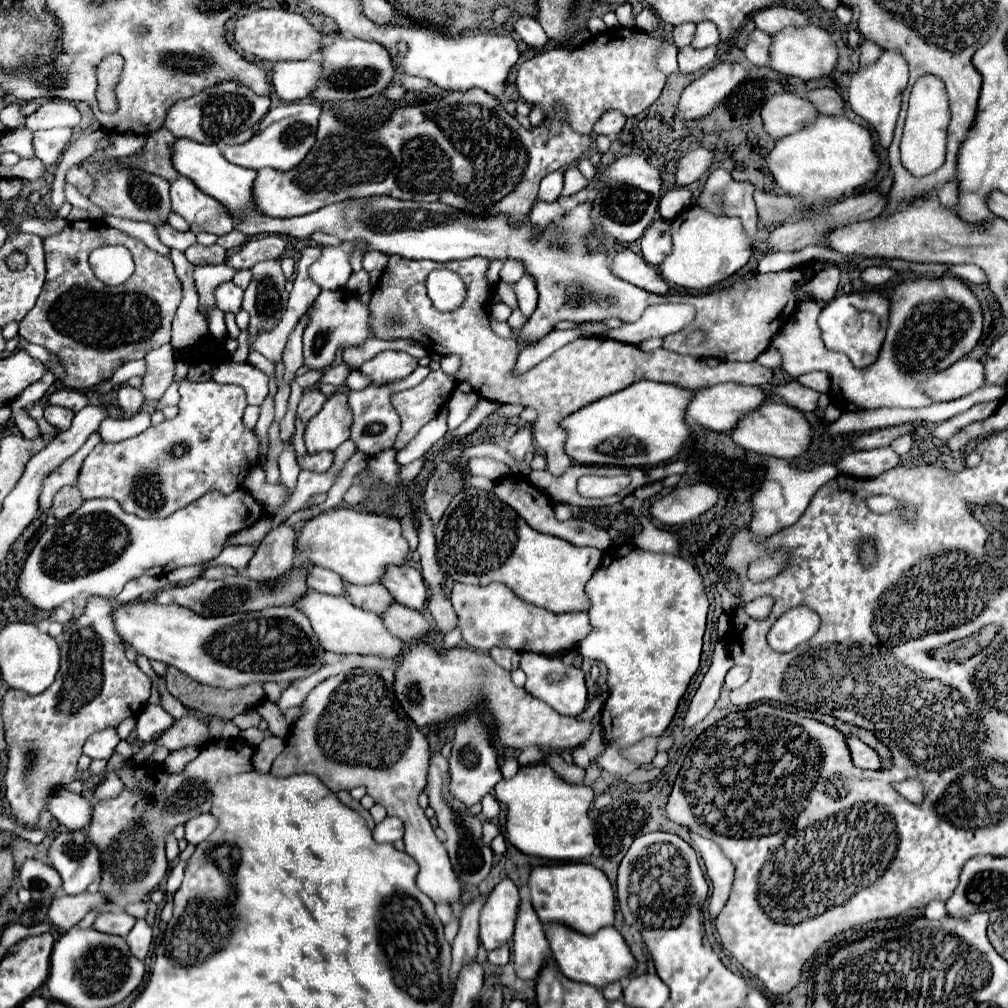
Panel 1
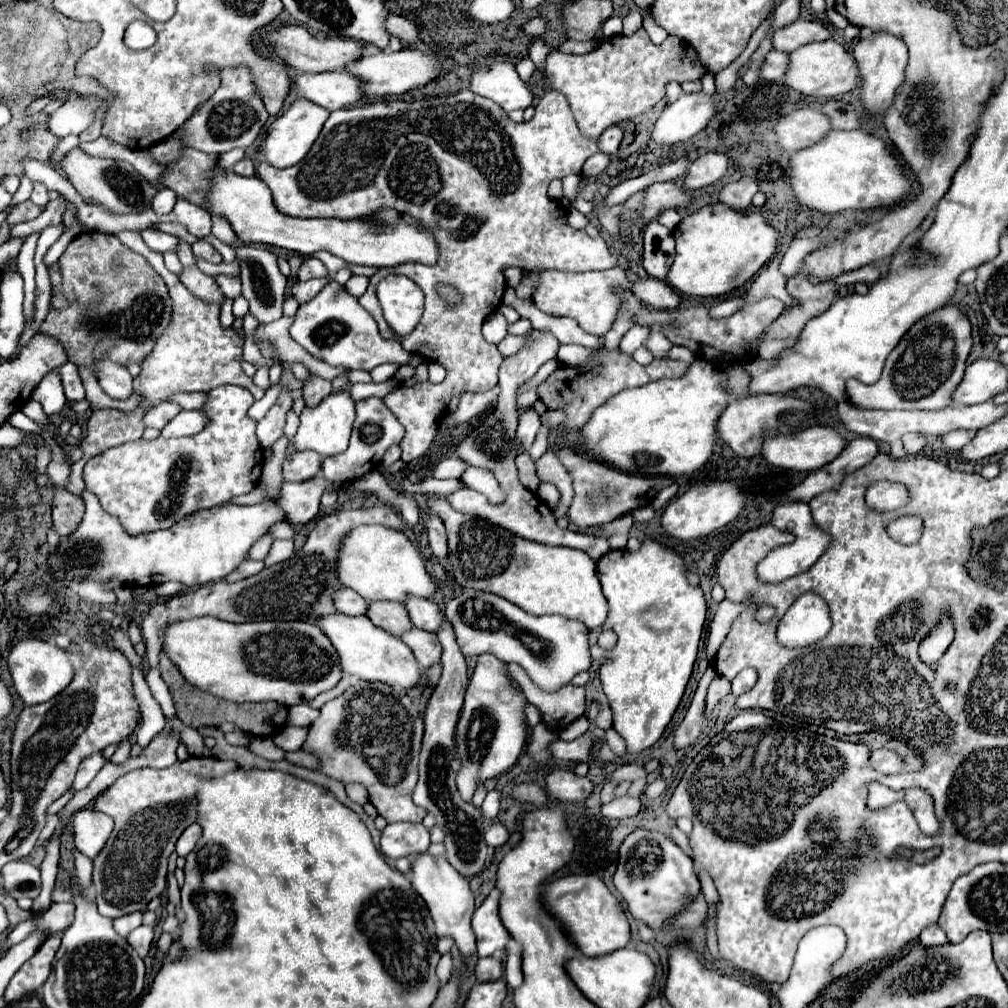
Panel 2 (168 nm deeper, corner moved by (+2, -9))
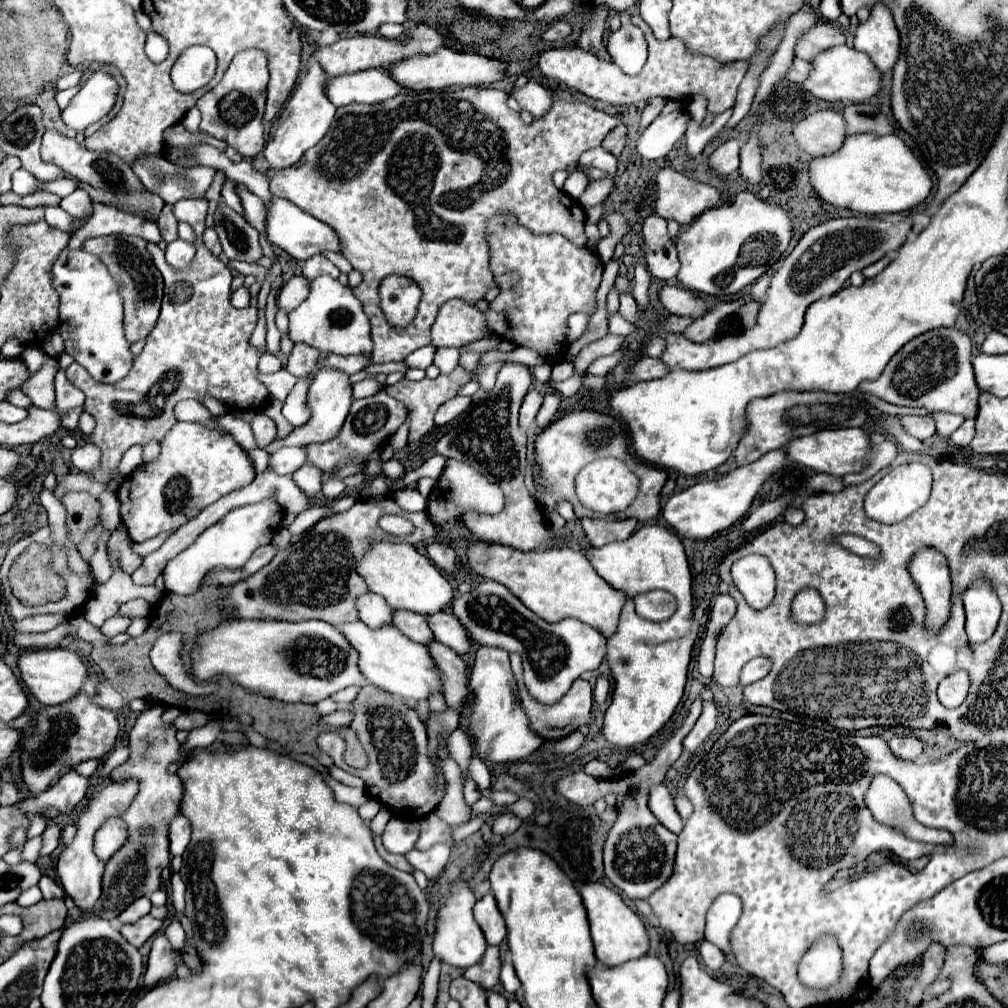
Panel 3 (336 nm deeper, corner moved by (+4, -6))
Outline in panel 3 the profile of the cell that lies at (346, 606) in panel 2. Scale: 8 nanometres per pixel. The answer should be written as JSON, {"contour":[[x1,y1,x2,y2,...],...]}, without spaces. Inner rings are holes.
{"contour":[[363,594,357,600,357,610,359,610,359,618,369,628,381,628,381,626,393,624,395,610,385,602,385,598,377,594]]}

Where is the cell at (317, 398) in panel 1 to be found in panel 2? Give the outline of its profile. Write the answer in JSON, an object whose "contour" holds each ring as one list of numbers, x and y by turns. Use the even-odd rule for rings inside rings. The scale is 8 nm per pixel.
{"contour":[[311,375,311,379,303,385,303,397,305,397,305,405,307,407,315,407,319,401,323,401,323,397,327,397,331,393,331,381,321,379,317,375]]}

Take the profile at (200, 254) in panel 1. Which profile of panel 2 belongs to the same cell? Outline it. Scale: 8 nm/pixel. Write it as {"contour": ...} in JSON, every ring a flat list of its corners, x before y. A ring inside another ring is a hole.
{"contour":[[197,241,191,247,193,247,193,255,195,257,201,257,201,259,205,259,209,263,221,263,221,253,217,249,213,249,209,243]]}

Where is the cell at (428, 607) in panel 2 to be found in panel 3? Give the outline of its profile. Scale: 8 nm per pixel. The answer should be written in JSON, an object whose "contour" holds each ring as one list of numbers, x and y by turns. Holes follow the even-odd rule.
{"contour":[[437,612,427,616,429,628,435,634,435,640,453,648,457,654,467,654,473,650,473,642,471,638,467,638,465,628,461,626,461,622,451,614,451,612]]}

